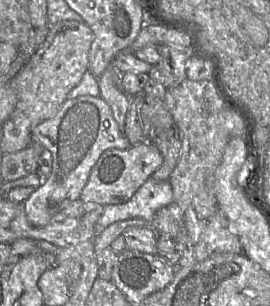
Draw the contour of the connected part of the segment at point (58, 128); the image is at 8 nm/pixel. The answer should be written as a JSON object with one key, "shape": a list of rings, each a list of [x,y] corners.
{"shape":[[[83,95],[67,99],[53,117],[33,127],[32,138],[51,152],[53,160],[50,175],[24,202],[25,213],[34,227],[48,225],[54,216],[80,198],[91,170],[103,152],[131,147],[125,134],[120,132],[110,106],[101,96]]]}

